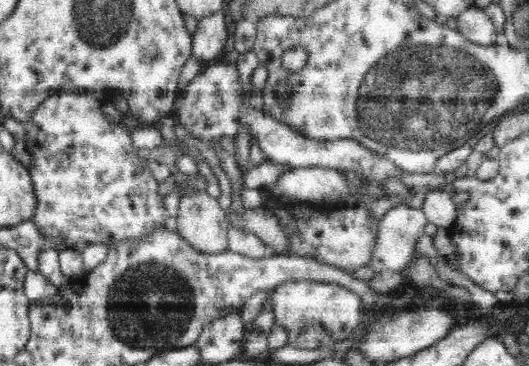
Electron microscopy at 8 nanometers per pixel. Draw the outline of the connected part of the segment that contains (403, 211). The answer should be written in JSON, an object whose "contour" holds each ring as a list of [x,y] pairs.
{"contour":[[[402,203],[390,208],[380,219],[379,232],[377,232],[377,240],[375,240],[377,241],[377,246],[375,246],[373,256],[369,260],[369,265],[371,265],[375,274],[387,269],[401,271],[404,274],[408,262],[411,262],[413,257],[417,257],[415,244],[423,234],[423,228],[427,223],[428,220],[422,207],[412,208],[406,203]]]}

